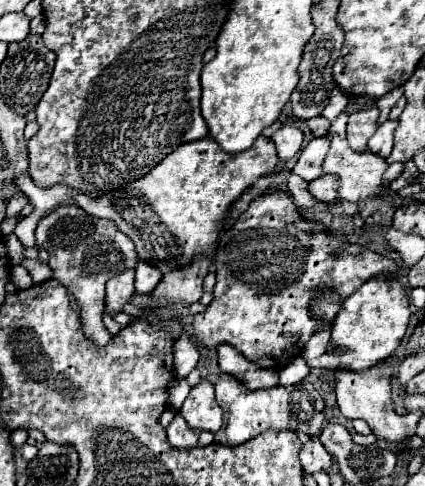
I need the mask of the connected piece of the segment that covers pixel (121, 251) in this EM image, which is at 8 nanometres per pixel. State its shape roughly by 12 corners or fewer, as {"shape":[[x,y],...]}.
{"shape":[[77,204],[41,218],[37,246],[97,346],[105,282],[137,264],[133,242]]}

